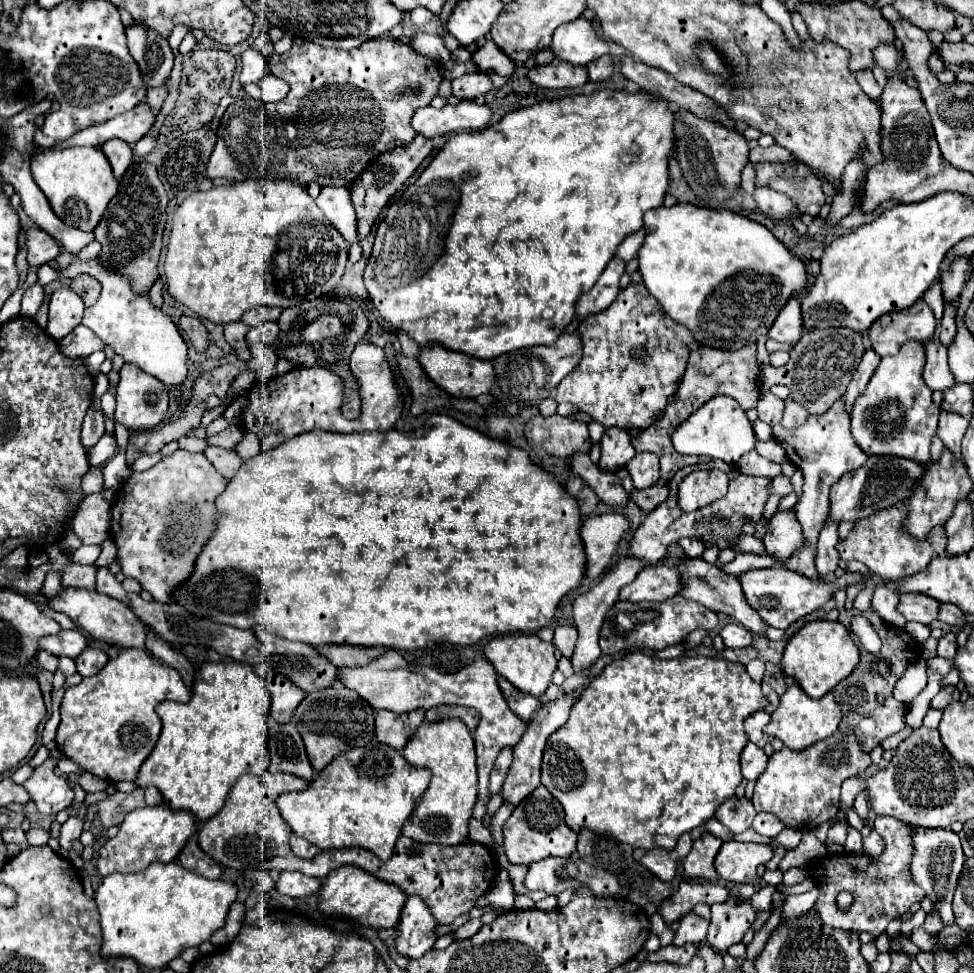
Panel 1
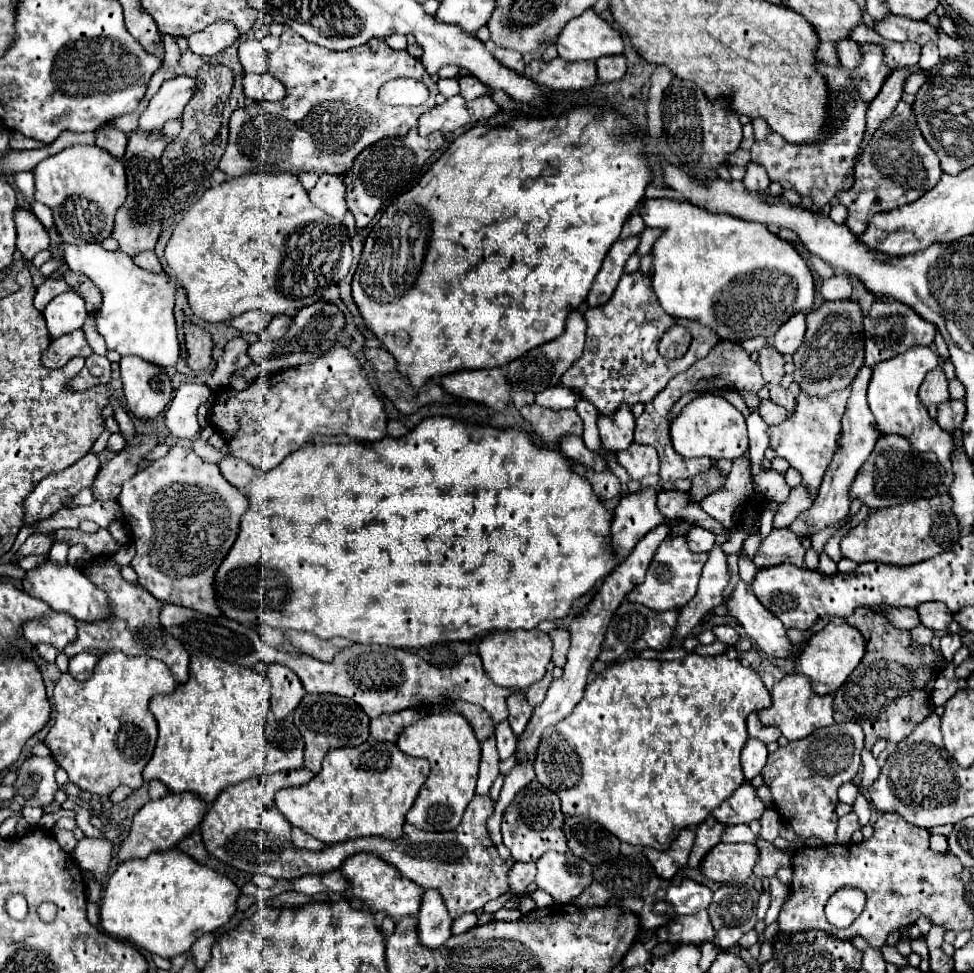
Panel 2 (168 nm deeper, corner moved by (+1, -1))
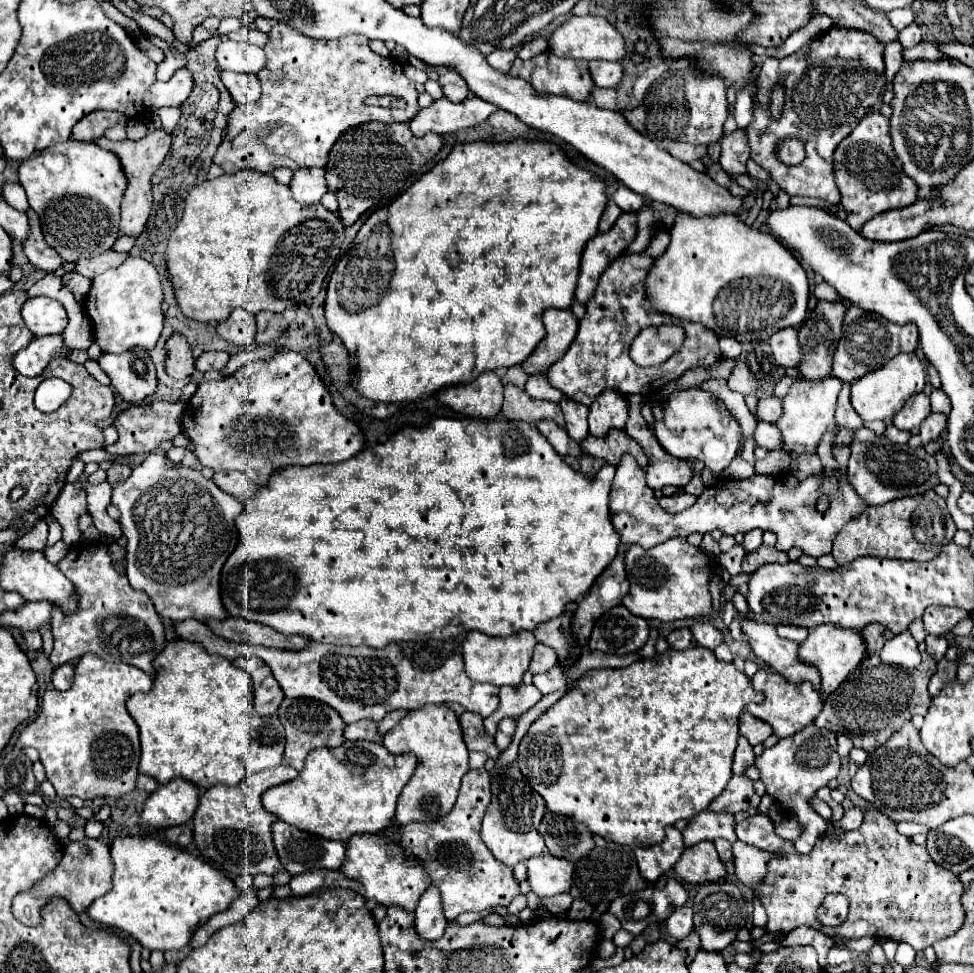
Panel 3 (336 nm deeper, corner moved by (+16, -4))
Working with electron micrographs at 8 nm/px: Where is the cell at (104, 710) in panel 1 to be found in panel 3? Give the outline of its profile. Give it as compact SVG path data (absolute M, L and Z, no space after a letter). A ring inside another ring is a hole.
M84 656L76 664L76 676L66 692L46 690L42 696L42 712L34 718L20 734L20 744L24 748L36 748L40 752L40 762L44 764L46 776L56 788L60 798L80 796L82 800L94 798L120 798L134 790L140 760L140 734L138 726L126 710L126 700L136 692L148 692L152 688L152 678L136 666L124 662L106 662L98 656Z

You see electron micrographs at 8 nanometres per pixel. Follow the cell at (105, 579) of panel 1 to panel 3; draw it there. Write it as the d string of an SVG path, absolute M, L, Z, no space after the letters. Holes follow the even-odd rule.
M102 542L74 544L70 546L66 558L58 562L58 568L76 586L76 592L80 596L80 610L76 614L64 616L58 608L54 608L50 624L54 636L54 650L50 654L50 662L54 666L60 666L88 652L98 654L104 660L122 660L124 644L126 664L132 664L146 674L156 674L152 660L154 656L158 656L158 652L164 650L164 624L154 610L148 594L130 588L126 574L118 574L112 568L106 546Z

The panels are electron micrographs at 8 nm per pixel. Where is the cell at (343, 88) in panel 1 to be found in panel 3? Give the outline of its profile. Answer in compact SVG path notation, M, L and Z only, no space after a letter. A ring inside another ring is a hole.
M276 22L270 30L270 40L268 44L264 46L264 52L266 52L266 66L258 72L258 78L262 78L262 96L258 102L250 104L250 106L236 106L232 112L230 112L230 118L228 118L228 128L226 128L226 134L224 134L224 140L222 144L218 146L216 154L214 154L214 164L224 168L226 174L234 174L238 170L244 170L244 168L250 168L250 170L258 170L258 172L274 172L276 168L290 168L292 172L296 168L312 168L312 166L318 166L318 168L326 168L328 164L328 154L332 150L332 146L336 144L336 140L340 140L340 136L344 136L344 132L348 132L348 128L356 128L360 124L370 124L370 122L378 122L378 124L389 125L392 123L407 123L418 112L418 106L414 108L414 104L418 104L418 92L414 88L414 84L404 76L404 70L398 62L394 62L392 58L384 58L384 56L378 56L370 50L368 46L368 38L364 36L346 36L346 38L340 38L340 40L314 40L314 38L308 38L304 36L302 32L296 32L294 28L290 28L290 24L280 24ZM372 94L392 94L392 96L404 96L408 106L404 109L398 108L383 108L376 106L366 106L364 100Z

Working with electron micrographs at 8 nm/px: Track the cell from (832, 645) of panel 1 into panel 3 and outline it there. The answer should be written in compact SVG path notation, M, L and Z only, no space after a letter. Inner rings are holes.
M822 624L810 630L808 638L800 644L798 648L798 658L804 664L814 666L820 672L820 680L822 680L822 694L830 694L834 692L844 680L846 676L860 664L860 660L864 658L864 640L860 636L860 632L856 630L846 630L840 626L832 626L832 624Z

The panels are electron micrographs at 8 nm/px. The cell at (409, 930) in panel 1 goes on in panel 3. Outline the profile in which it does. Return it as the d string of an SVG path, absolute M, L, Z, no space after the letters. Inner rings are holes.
M430 884L428 890L420 896L420 902L418 902L414 914L416 914L414 926L416 926L418 936L422 940L440 940L448 920L444 918L440 892L436 890L436 886Z

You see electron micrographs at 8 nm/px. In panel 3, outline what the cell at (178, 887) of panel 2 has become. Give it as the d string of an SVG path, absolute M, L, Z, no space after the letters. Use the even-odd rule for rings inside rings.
M152 836L116 838L112 842L112 864L112 890L90 904L88 916L94 922L128 932L150 952L182 950L212 914L224 912L240 896L232 880L210 864Z

